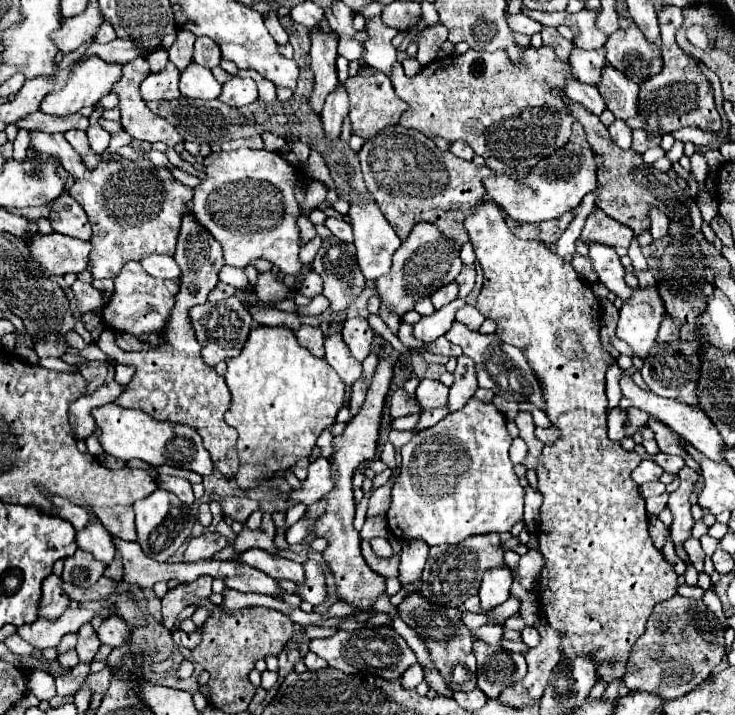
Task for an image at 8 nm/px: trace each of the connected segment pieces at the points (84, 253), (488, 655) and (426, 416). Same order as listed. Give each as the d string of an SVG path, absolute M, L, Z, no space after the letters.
M36 232L30 236L28 248L32 258L46 274L64 276L70 272L80 274L86 268L92 245L89 241L78 240L58 232Z
M482 640L474 642L474 654L478 660L478 688L488 698L498 698L506 686L526 676L522 654L504 650L502 646L490 646Z
M446 406L446 408L438 408L438 410L422 410L422 416L420 416L418 424L416 424L416 430L430 428L430 426L438 424L438 422L440 422L444 416L448 416L448 414L450 414L448 406Z

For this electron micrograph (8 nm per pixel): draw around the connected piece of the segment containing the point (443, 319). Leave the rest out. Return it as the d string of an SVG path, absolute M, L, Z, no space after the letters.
M454 300L446 306L442 306L440 310L436 310L432 316L424 316L418 324L414 324L414 338L424 342L424 344L430 344L434 342L438 336L446 334L446 330L452 326L454 322L454 314L458 308L465 306L464 300Z

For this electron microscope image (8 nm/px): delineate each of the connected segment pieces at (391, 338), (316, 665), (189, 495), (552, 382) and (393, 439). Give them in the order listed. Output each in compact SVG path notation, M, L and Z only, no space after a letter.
M370 314L368 316L368 324L372 326L372 330L376 332L376 334L380 334L384 340L388 340L400 354L408 354L408 348L406 346L402 346L400 344L400 340L398 340L398 336L394 336L390 330L388 330L388 326L384 324L384 320L380 318L380 316L376 316L376 314Z
M308 652L308 654L304 656L304 664L306 664L308 670L322 670L322 668L328 666L326 660L322 660L320 656L316 656L314 652Z
M158 476L156 478L156 484L158 488L164 488L168 492L174 492L182 502L186 504L192 504L194 502L194 492L192 492L192 486L188 480L184 478L174 478L174 476Z
M494 202L474 206L464 220L464 228L468 230L474 254L484 270L484 286L476 308L498 324L496 336L502 342L524 352L542 386L546 416L562 432L558 442L544 446L542 464L536 468L538 490L544 496L538 538L540 552L546 558L536 586L540 614L562 634L564 658L590 654L598 662L600 680L608 684L612 678L624 676L630 648L644 634L646 620L654 606L676 594L676 572L652 544L644 498L630 478L630 472L642 458L636 452L622 450L620 442L612 442L606 436L608 400L604 394L604 374L612 358L602 350L600 342L602 306L590 286L578 278L572 264L564 264L562 258L552 254L542 242L516 238Z
M412 429L410 431L396 431L391 430L388 435L388 440L394 446L396 451L396 466L400 467L402 464L402 458L400 454L401 446L408 443L409 439L411 439L415 435L415 431Z

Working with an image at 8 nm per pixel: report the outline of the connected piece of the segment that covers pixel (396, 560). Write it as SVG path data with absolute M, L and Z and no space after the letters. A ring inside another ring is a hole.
M395 537L390 539L390 543L393 548L393 556L392 558L388 558L388 560L384 560L384 558L380 558L380 556L376 556L374 552L372 552L372 548L370 548L370 542L362 542L362 556L364 556L364 560L366 560L366 564L376 572L376 574L380 574L380 576L384 576L384 578L396 578L398 576L398 566L400 563L400 556L402 546L400 540Z

